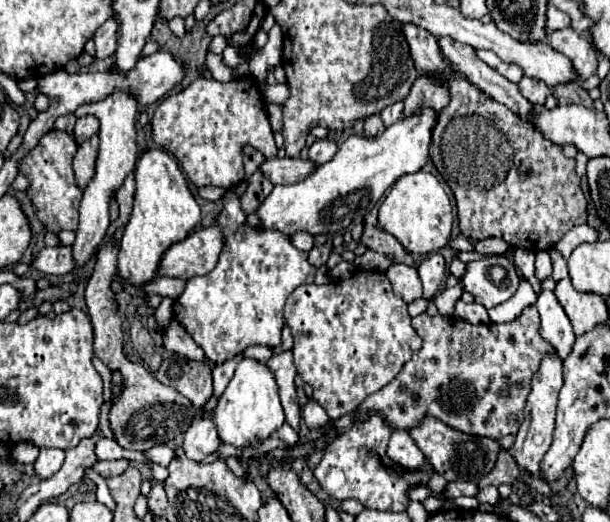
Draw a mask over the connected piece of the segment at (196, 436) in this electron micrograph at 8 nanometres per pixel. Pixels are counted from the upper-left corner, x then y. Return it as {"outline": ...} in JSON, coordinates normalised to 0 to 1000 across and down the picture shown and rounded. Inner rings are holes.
{"outline":[[[333,799],[316,807],[316,814],[303,830],[300,860],[303,872],[316,883],[333,883],[339,872],[352,868],[359,860],[362,845],[356,833],[356,818],[346,799]]]}

